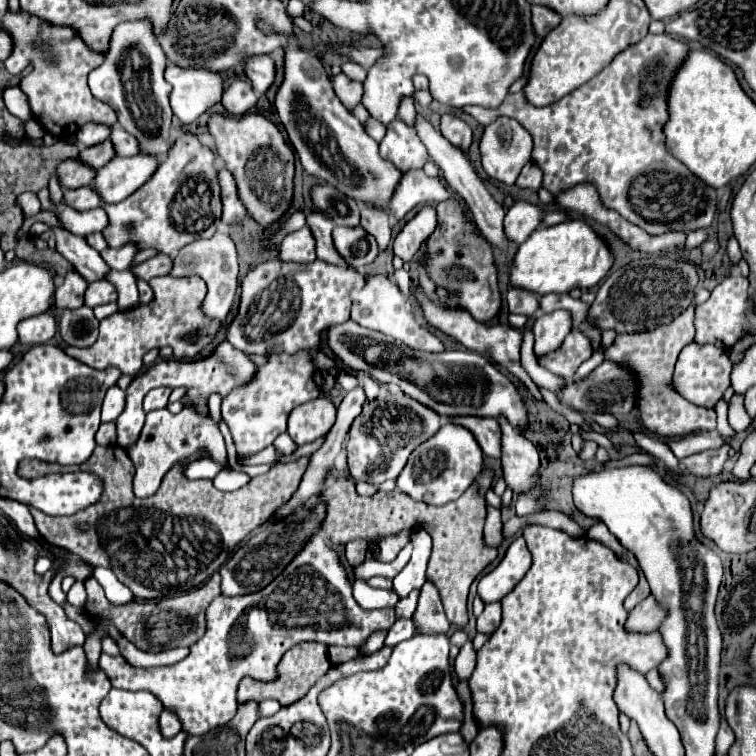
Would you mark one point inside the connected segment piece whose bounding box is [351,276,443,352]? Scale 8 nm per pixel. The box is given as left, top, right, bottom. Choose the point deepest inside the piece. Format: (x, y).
(379, 303)

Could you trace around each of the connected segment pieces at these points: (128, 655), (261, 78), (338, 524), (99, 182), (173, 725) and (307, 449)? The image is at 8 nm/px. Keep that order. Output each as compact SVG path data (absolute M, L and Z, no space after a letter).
M119 638L117 640L121 656L133 664L133 666L141 666L141 668L151 668L151 666L169 666L175 664L177 660L183 660L189 652L187 648L171 648L171 650L163 650L163 652L143 652L139 648L135 648L129 640Z
M253 56L245 64L245 74L253 84L253 90L265 94L275 82L275 64L269 56Z
M337 468L337 476L331 482L329 488L325 488L323 494L319 494L311 506L315 508L319 502L327 506L325 518L321 522L321 532L337 546L347 544L353 540L369 540L371 544L377 542L379 536L393 536L401 530L413 530L421 528L433 538L433 552L427 566L427 582L435 584L443 606L447 620L463 628L467 624L467 594L469 586L477 578L477 574L489 566L497 558L495 548L487 548L483 544L483 524L487 518L487 502L479 494L479 484L473 482L465 494L443 506L429 506L425 502L415 502L403 492L391 490L391 492L377 492L371 498L361 498L355 494L353 482L345 478L345 470Z
M115 156L103 168L97 170L97 176L91 182L91 188L99 194L103 204L115 204L131 196L157 168L157 160L153 156L133 156L119 158Z
M163 710L159 718L159 728L161 728L163 738L173 738L175 734L181 732L181 722L177 720L177 716L173 716L173 712Z
M325 436L317 438L317 440L315 440L315 442L311 442L311 444L299 446L299 448L297 448L297 452L295 452L293 456L285 456L285 458L283 458L283 460L279 460L279 462L289 462L289 460L297 460L299 456L309 456L309 454L311 454L311 452L315 452L315 450L317 450L317 448L319 448L319 446L323 444L323 442L325 442Z

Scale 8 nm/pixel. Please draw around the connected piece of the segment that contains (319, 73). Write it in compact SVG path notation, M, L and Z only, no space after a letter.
M295 38L285 46L285 80L275 96L275 108L307 174L325 180L343 194L351 194L353 200L365 206L389 210L389 202L403 176L401 170L381 160L377 142L337 100L321 60L315 54L303 52Z

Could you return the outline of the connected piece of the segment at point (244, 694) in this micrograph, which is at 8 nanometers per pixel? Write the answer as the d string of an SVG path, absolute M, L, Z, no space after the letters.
M301 642L293 648L289 648L281 662L277 664L277 678L274 682L261 682L251 677L245 677L239 682L237 688L237 702L245 704L245 702L261 702L261 700L277 700L281 706L289 706L297 700L301 700L309 688L315 684L315 680L319 680L323 676L323 672L329 668L329 658L327 658L327 646L319 642Z

